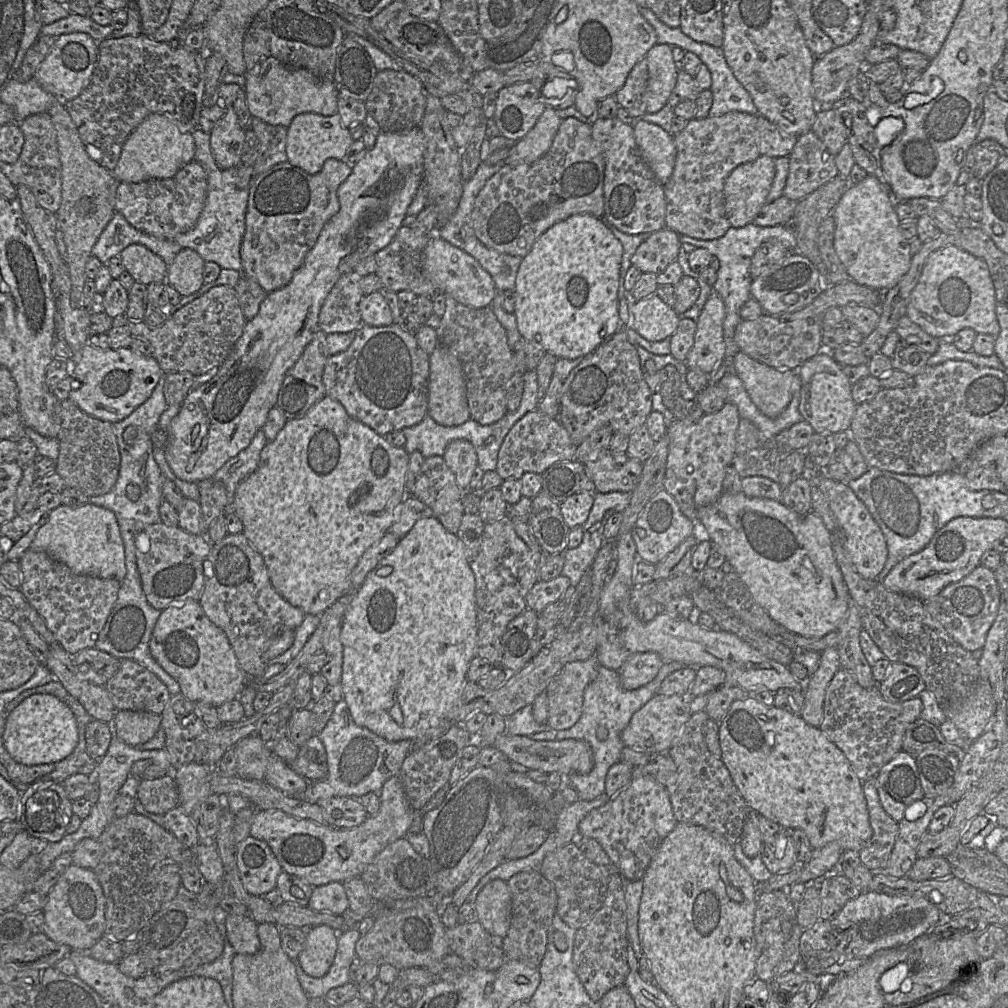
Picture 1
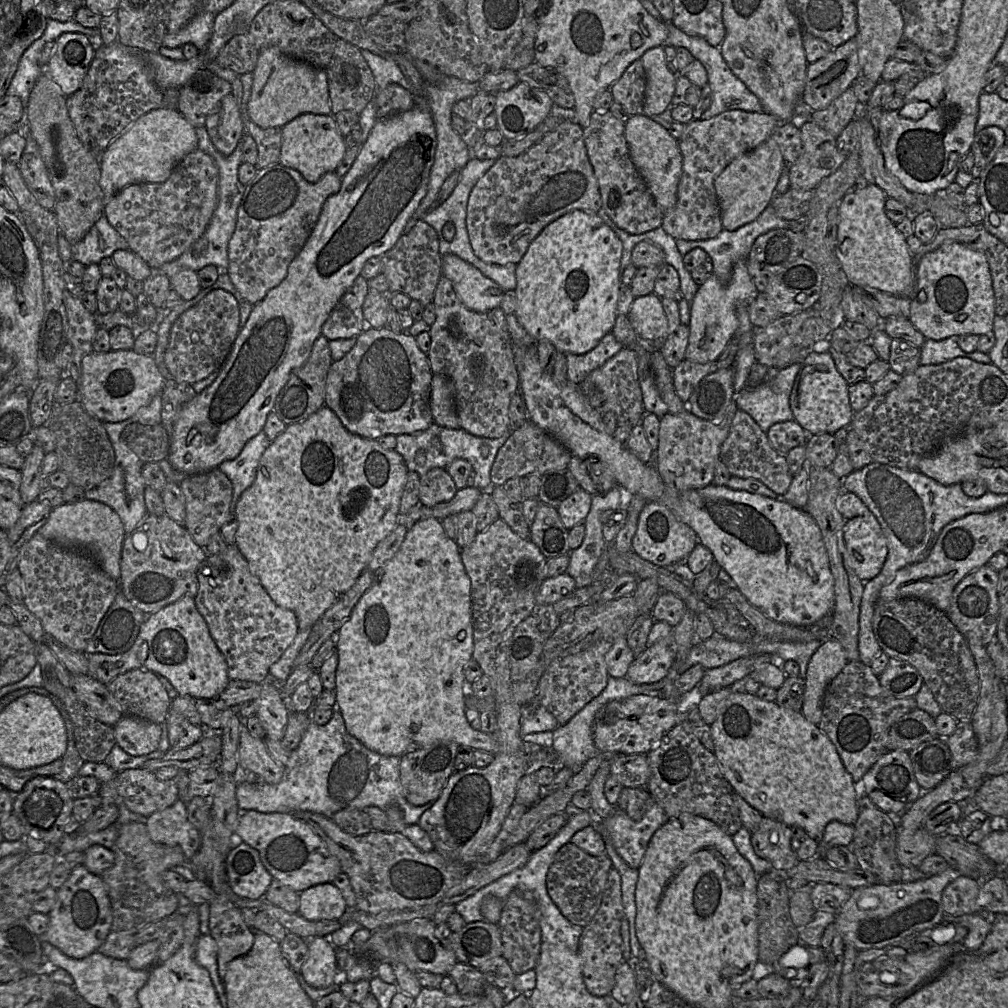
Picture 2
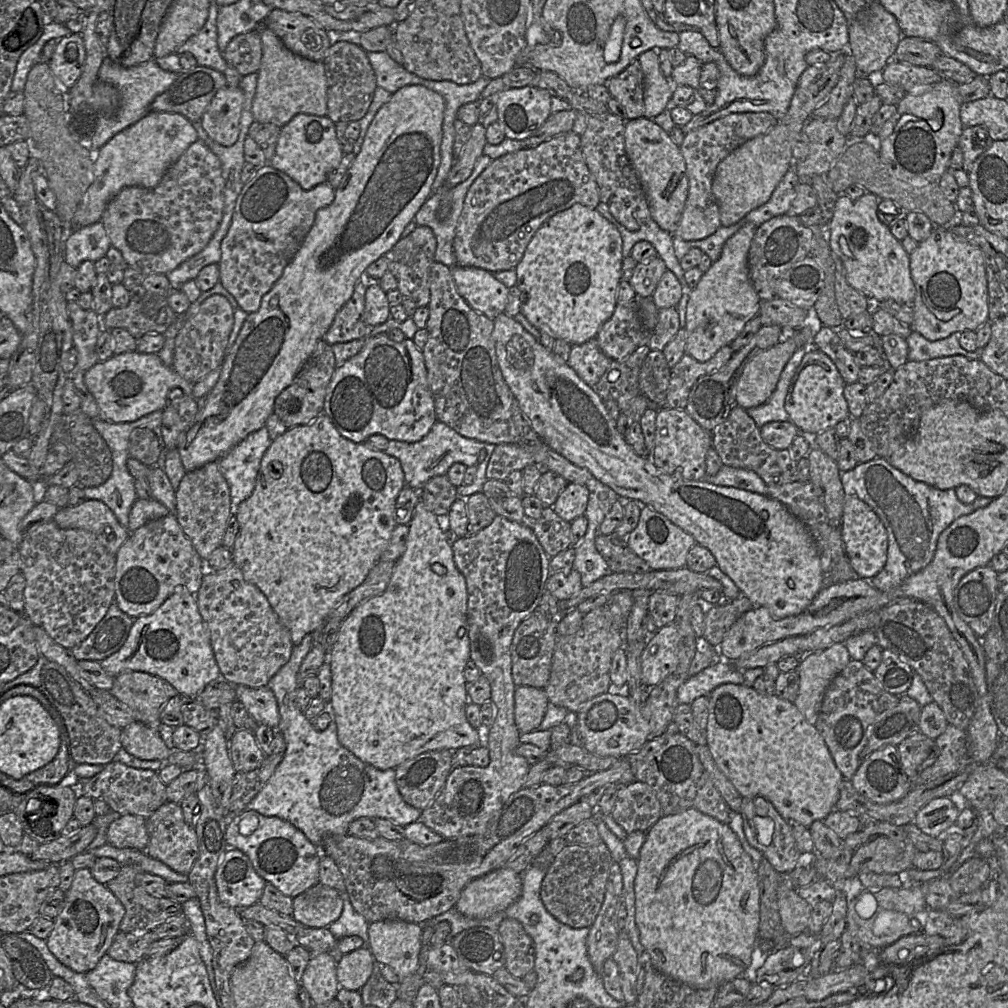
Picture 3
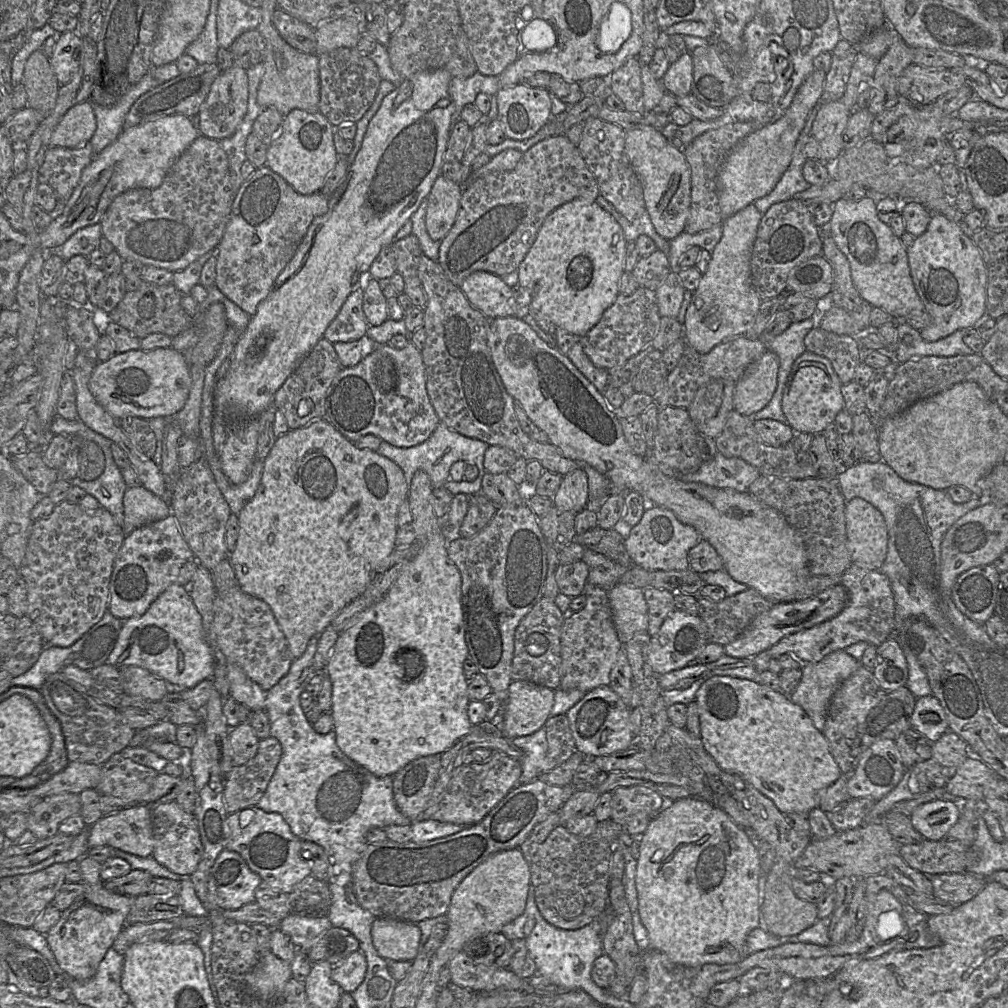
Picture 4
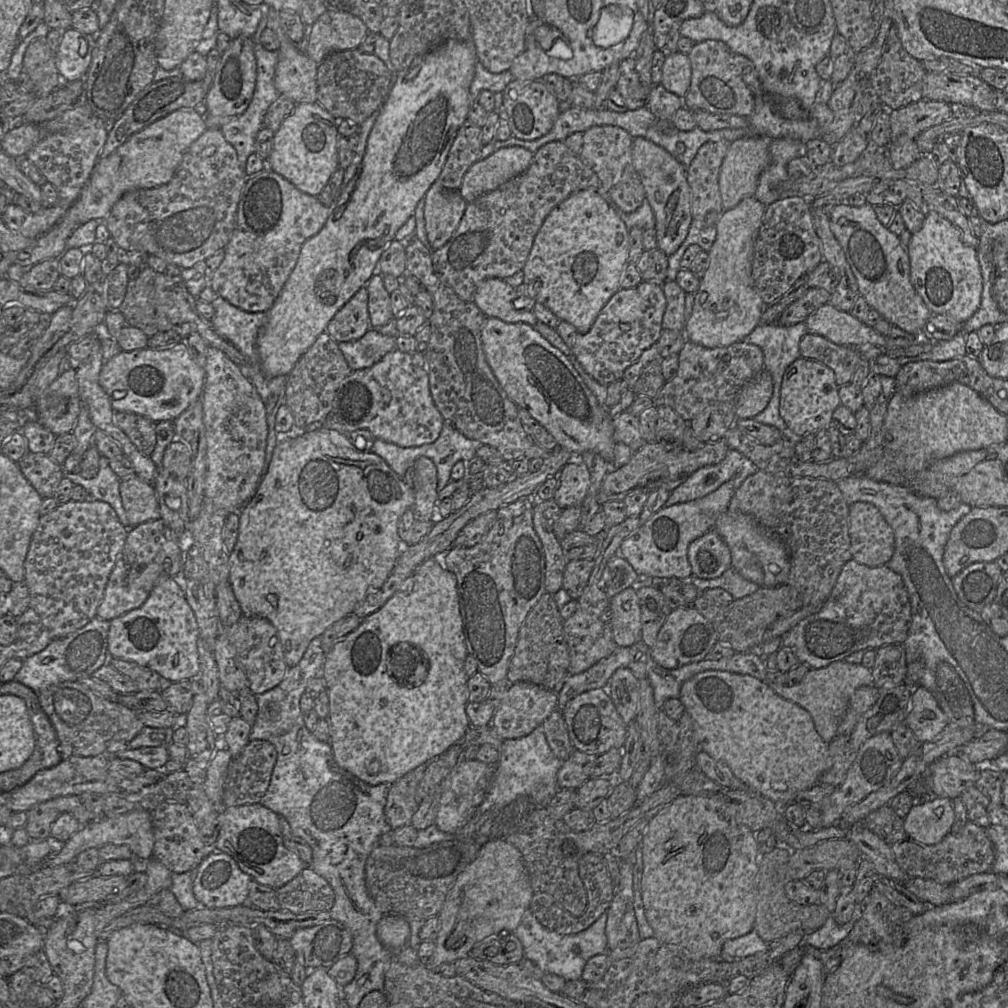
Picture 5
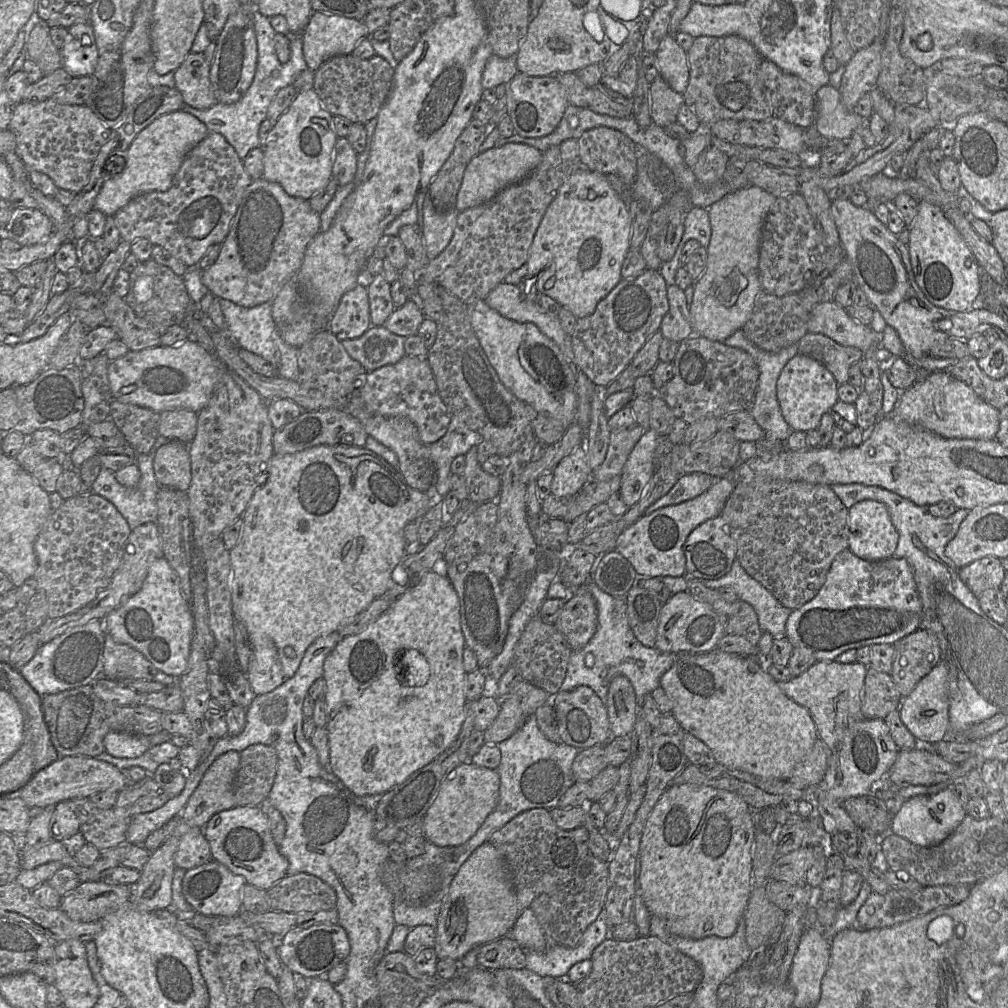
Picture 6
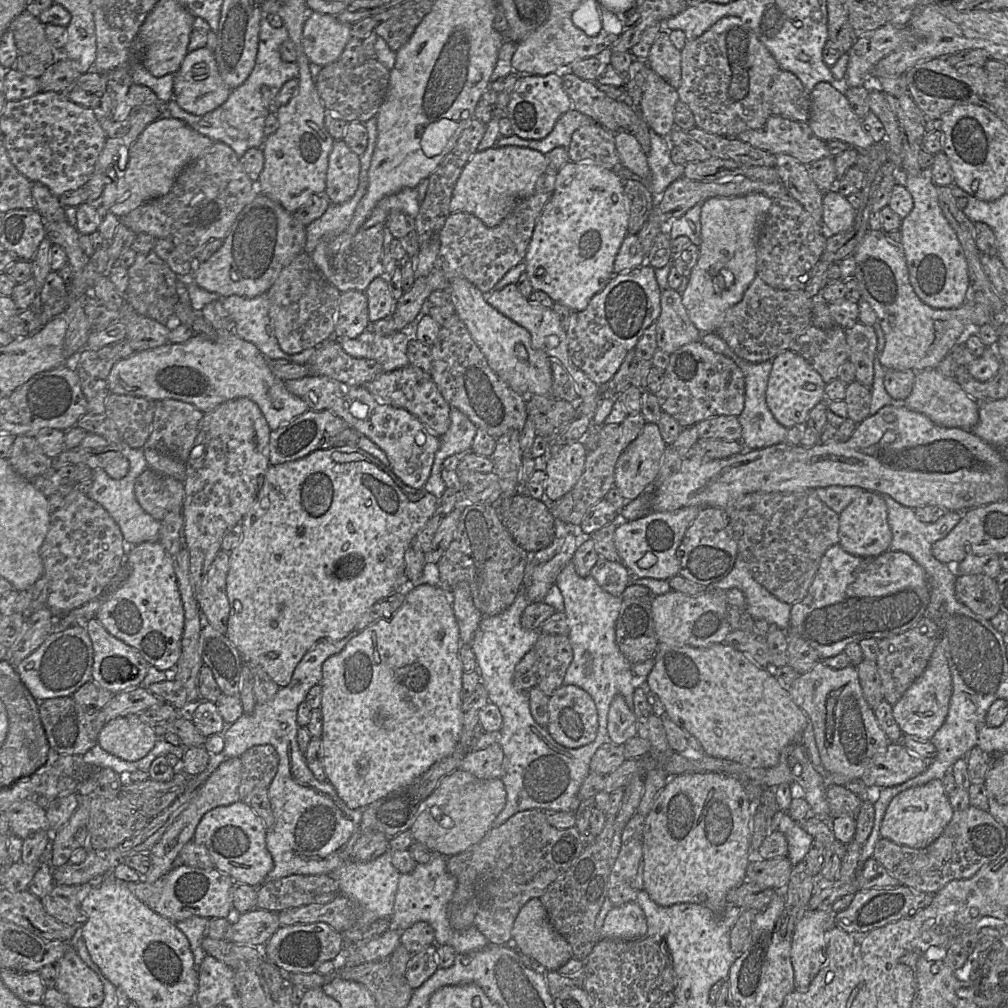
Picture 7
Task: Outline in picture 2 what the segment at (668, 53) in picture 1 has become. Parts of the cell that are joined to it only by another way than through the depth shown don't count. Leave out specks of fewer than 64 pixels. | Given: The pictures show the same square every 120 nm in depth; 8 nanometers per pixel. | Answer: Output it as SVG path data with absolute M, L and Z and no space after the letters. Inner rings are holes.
M664 46L647 50L641 57L646 73L643 115L652 117L672 106L677 75L666 65Z

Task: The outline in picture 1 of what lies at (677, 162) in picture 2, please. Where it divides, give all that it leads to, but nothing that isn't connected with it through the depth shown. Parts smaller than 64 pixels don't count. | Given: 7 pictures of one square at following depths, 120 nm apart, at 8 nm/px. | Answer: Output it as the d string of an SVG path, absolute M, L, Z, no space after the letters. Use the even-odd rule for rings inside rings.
M643 120L635 121L632 126L642 158L659 182L665 184L673 173L676 160L674 136Z

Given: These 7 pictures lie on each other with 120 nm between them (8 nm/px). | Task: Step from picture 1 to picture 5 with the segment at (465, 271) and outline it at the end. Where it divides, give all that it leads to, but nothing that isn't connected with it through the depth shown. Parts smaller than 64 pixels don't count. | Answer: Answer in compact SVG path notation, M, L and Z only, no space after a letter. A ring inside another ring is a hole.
M488 278L477 287L473 302L486 317L496 317L507 323L524 322L534 326L538 322L537 317L532 310L517 310L513 304L515 297L515 288L504 279Z

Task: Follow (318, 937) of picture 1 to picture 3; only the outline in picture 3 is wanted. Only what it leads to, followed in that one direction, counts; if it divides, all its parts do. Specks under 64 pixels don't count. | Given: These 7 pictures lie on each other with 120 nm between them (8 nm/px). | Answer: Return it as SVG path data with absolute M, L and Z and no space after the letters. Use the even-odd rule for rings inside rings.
M311 954L301 986L306 989L315 1005L325 1004L336 998L341 989L336 972L337 962L330 954Z

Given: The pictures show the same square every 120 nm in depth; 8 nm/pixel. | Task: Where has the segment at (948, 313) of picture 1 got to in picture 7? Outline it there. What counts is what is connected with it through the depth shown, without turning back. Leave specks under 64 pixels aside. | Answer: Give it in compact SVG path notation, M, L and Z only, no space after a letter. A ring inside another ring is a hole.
M922 170L918 176L906 175L906 189L913 198L913 209L902 219L899 231L914 292L923 303L934 309L959 308L967 301L970 285L968 264L957 235L938 204L937 186L931 170Z

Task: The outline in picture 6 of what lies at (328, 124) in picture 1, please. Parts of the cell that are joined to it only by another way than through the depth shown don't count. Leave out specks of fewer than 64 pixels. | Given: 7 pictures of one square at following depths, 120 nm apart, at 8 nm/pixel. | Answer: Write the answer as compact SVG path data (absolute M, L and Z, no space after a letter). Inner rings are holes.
M314 89L298 91L289 108L274 123L270 137L263 147L263 179L280 184L285 192L297 198L309 200L322 191L332 178L334 147L338 139L332 127L323 128L314 123L312 118L321 118L331 123L332 115L322 106Z

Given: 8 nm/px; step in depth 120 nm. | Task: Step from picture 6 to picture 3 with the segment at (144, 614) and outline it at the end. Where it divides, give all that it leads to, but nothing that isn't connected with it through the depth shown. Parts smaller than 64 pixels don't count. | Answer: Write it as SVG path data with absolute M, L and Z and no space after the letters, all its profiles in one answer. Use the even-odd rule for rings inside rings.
M185 588L177 589L152 614L136 618L121 649L102 660L100 664L107 673L114 677L125 671L142 671L155 675L169 682L179 694L191 697L197 697L211 681L222 676L212 648L211 633L200 614L196 596Z

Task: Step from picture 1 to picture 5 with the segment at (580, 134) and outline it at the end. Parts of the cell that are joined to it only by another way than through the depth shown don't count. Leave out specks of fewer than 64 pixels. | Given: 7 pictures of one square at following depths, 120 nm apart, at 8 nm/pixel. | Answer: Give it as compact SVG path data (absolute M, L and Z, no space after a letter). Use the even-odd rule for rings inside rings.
M551 141L541 146L530 166L495 190L480 195L467 203L464 215L448 242L432 251L432 263L442 282L450 286L466 302L473 302L479 284L488 278L506 279L524 268L536 234L552 209L571 194L589 188L598 189L601 182L597 174L585 165L563 141Z

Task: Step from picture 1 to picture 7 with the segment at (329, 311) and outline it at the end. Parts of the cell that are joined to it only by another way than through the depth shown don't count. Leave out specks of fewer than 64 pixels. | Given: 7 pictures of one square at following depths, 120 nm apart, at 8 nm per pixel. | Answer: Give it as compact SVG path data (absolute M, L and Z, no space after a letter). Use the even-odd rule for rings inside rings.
M348 290L340 293L334 337L336 339L356 338L368 329L369 324L365 292Z

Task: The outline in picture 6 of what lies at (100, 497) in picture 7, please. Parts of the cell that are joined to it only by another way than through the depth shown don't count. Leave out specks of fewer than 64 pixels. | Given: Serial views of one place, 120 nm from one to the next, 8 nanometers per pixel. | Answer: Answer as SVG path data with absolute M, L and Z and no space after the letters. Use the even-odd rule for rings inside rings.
M158 436L150 453L136 455L135 463L137 464L141 473L140 480L136 486L127 487L120 484L115 478L115 472L112 472L105 467L101 467L98 476L90 486L91 492L102 496L106 500L110 501L117 508L120 514L127 521L131 530L144 523L156 522L157 520L157 494L161 485L158 483L154 475L153 456L155 450L167 443L168 441L169 439L163 436Z

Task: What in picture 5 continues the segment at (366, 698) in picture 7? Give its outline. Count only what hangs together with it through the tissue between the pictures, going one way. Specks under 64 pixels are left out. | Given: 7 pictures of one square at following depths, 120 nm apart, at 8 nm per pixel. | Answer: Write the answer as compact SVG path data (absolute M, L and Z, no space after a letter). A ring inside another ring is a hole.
M434 558L426 559L384 606L365 617L355 630L337 641L326 654L322 676L326 681L326 690L329 694L330 745L338 766L369 785L392 784L416 767L436 759L459 741L470 727L470 721L466 714L466 705L469 702L467 686L469 677L464 668L467 655L458 600L457 577L446 567L441 566ZM373 760L380 762L380 769L377 773L370 774L367 769Z

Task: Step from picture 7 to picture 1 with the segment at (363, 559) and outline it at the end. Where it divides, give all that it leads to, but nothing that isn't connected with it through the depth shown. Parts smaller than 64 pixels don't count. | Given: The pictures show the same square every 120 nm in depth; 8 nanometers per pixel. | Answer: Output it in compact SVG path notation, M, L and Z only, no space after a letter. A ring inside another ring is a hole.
M328 396L306 414L289 420L260 453L256 470L237 486L231 509L243 524L242 533L261 554L274 589L305 614L321 615L351 590L351 574L364 552L390 529L406 497L409 454L350 417Z

